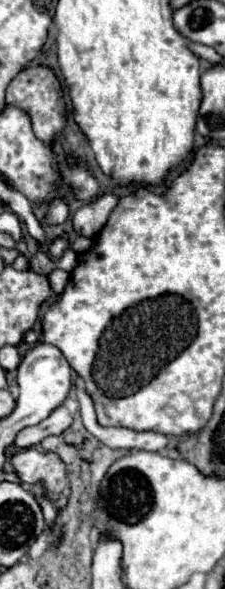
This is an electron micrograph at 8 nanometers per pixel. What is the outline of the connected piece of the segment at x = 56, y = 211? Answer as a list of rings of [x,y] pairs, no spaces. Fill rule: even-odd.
[[[55,199],[51,205],[49,205],[49,213],[47,213],[47,221],[49,223],[63,223],[69,215],[69,209],[67,209],[67,203],[63,199]]]

